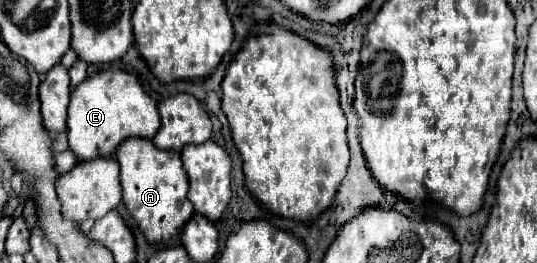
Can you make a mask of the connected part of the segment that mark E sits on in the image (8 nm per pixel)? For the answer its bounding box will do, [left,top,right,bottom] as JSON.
[68,70,160,160]

